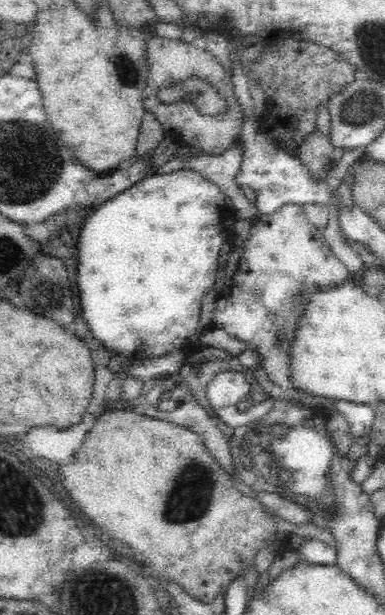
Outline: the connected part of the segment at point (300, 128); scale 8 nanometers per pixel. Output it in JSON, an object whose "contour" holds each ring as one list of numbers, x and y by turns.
{"contour":[[277,41,275,49,269,49,257,63,251,62,255,78,270,95,258,130,282,149,297,149,303,139,316,131,317,105,326,105,331,95,341,92,357,77,359,73,353,67,339,53,312,41]]}

